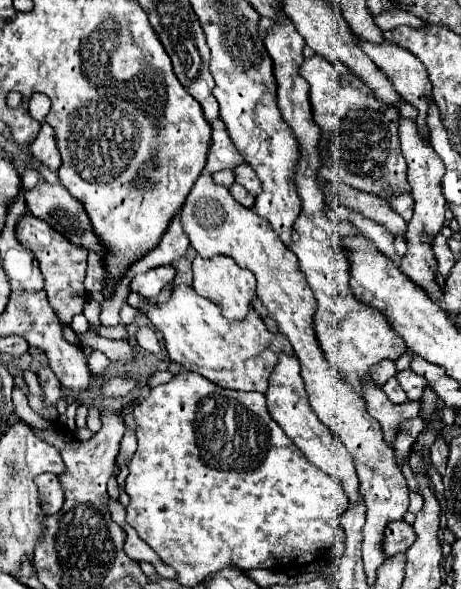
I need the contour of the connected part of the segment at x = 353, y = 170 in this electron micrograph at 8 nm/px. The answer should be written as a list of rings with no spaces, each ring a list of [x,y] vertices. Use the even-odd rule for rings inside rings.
[[[325,57],[305,59],[301,77],[309,83],[313,119],[321,129],[321,179],[337,185],[345,183],[357,191],[379,195],[385,187],[399,197],[409,191],[407,165],[399,149],[397,109],[377,101],[371,89],[353,77],[345,67],[333,65]]]

